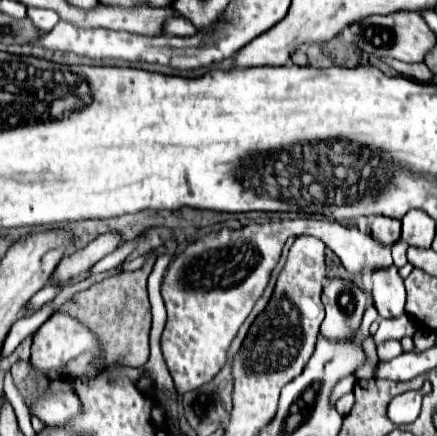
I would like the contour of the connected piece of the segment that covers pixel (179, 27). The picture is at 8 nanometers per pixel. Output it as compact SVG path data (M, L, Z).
M176 16L176 18L170 18L164 26L166 34L176 34L176 36L192 36L196 34L196 26L192 22L188 22L186 18L182 16Z

